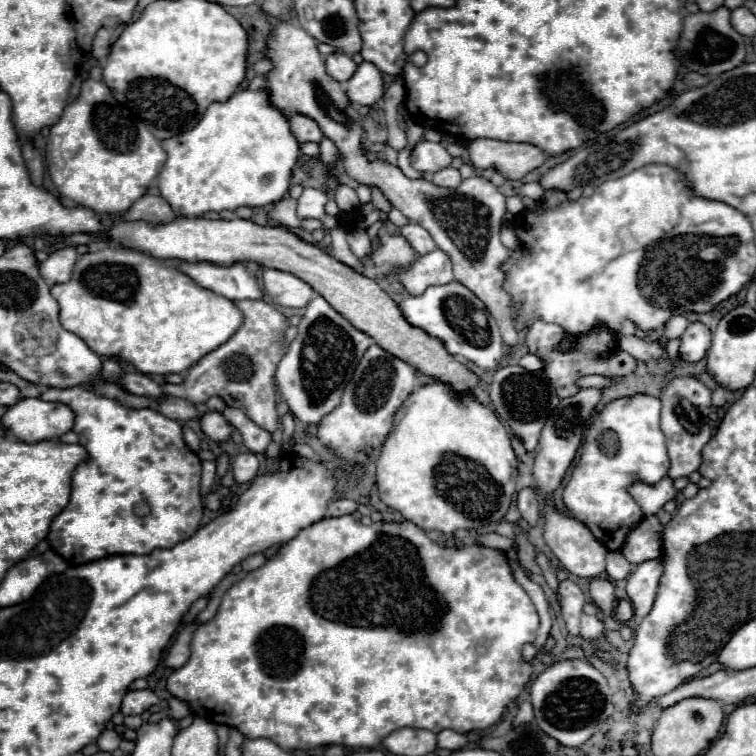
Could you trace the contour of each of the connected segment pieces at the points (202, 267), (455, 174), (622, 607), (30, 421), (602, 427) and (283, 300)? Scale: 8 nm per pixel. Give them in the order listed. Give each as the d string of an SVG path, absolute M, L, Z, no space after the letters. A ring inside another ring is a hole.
M172 261L172 265L188 275L196 285L210 289L230 301L260 299L262 291L252 273L238 261L238 265L206 265L206 261Z
M446 167L446 169L440 169L438 173L434 173L434 179L432 179L436 185L440 187L448 187L448 189L454 189L462 183L462 175L458 169L454 167Z
M618 601L618 607L614 611L614 617L620 621L620 623L628 623L632 619L632 605L628 601Z
M20 399L16 405L8 407L2 423L18 441L40 443L70 431L74 425L74 411L62 403Z
M632 395L632 397L614 399L602 409L602 415L594 417L592 425L588 427L582 449L584 449L582 457L572 471L570 483L564 487L562 499L570 515L586 523L590 531L594 533L594 537L606 545L606 549L620 549L626 535L644 519L642 509L636 505L636 501L626 491L628 485L632 485L634 481L658 483L662 477L666 477L670 469L670 459L666 455L666 439L660 429L660 399L650 397L650 395Z
M264 269L262 279L264 279L264 289L274 305L300 309L300 307L306 307L314 297L314 289L306 281L294 277L292 273Z

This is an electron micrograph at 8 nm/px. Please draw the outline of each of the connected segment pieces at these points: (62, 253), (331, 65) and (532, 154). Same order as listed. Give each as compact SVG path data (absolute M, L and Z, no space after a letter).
M66 247L66 249L54 251L44 263L40 263L42 279L48 285L56 285L56 283L68 281L76 259L78 259L78 253L76 253L74 247Z
M336 51L326 57L326 69L328 69L328 75L334 77L336 81L348 81L356 73L358 65L352 61L350 55Z
M496 139L466 141L470 161L476 169L494 169L510 181L520 181L546 161L546 155L528 143L510 143Z

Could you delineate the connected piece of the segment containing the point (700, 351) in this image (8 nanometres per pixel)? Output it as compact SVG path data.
M700 321L690 323L682 335L680 359L686 363L702 361L710 349L710 339L712 339L712 333L704 323L700 323Z

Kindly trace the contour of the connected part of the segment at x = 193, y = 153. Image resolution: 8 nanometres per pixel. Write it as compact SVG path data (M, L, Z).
M240 89L228 101L212 103L194 129L164 139L162 147L168 159L158 175L158 187L174 213L182 217L280 201L288 193L290 175L300 157L290 121L270 105L268 89Z

